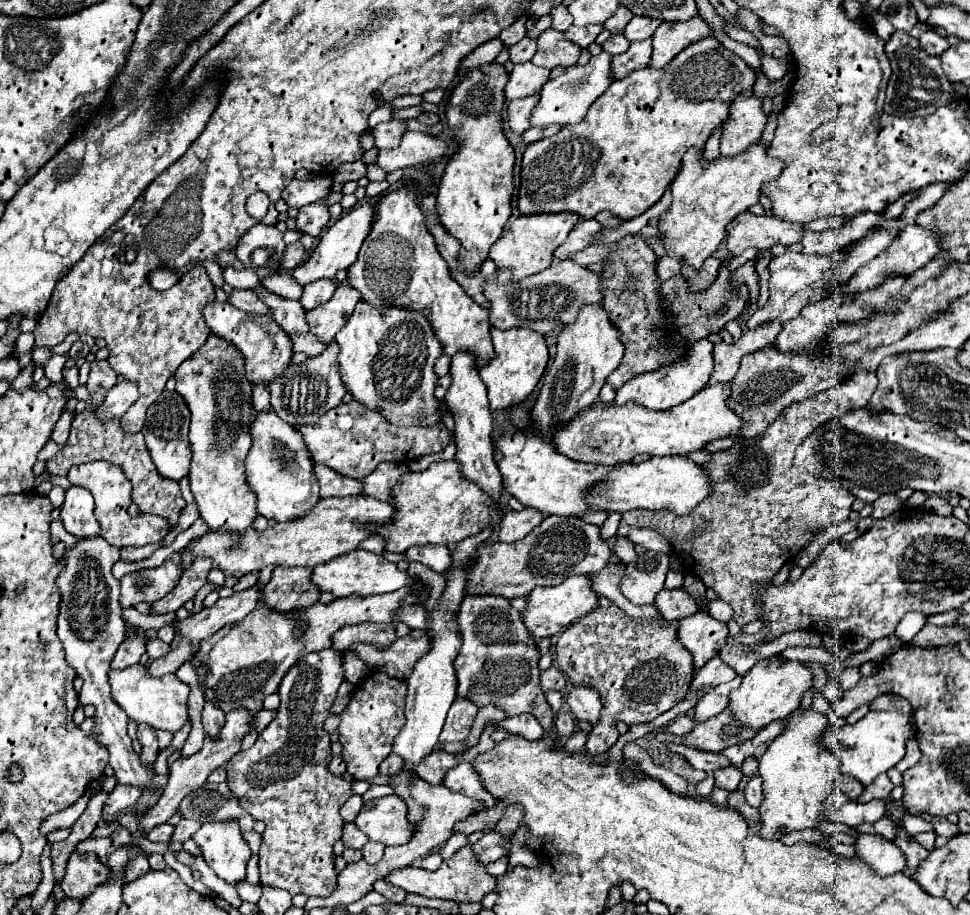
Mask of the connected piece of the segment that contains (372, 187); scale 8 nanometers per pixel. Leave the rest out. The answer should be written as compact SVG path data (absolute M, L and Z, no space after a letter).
M383 180L383 182L369 182L369 186L367 186L367 198L379 198L387 190L389 190L389 182L387 180Z

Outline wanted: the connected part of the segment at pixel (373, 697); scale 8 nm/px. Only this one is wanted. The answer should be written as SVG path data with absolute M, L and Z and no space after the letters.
M371 672L365 682L355 690L351 696L347 708L341 712L339 722L339 742L343 746L343 760L347 764L347 772L355 780L365 780L377 774L379 764L389 756L391 740L401 732L406 719L403 708L405 708L405 694L407 685L403 680L389 678L385 672Z

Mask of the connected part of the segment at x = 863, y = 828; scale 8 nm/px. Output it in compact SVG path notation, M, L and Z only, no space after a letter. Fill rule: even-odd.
M887 816L883 820L873 822L873 824L859 824L859 826L855 826L855 830L859 834L879 834L879 836L883 836L887 840L895 838L895 824Z

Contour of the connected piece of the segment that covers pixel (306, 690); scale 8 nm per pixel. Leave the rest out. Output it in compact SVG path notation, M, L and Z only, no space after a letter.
M337 650L311 652L293 664L283 676L279 686L281 706L277 710L275 720L259 734L253 748L239 752L231 762L227 762L227 786L239 800L251 800L251 804L243 804L253 820L265 822L263 844L259 848L259 868L261 868L261 884L271 888L283 888L287 892L319 896L327 898L335 890L337 872L333 868L333 844L341 838L343 820L339 816L339 808L351 796L351 784L339 776L327 772L327 764L331 760L331 740L323 730L323 722L329 716L329 708L335 700L337 688L343 682L343 658Z

